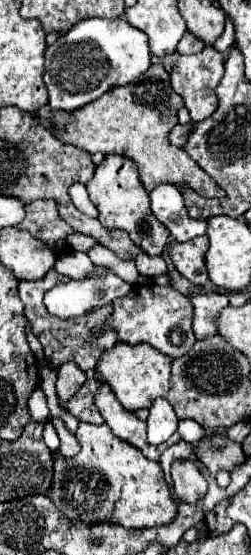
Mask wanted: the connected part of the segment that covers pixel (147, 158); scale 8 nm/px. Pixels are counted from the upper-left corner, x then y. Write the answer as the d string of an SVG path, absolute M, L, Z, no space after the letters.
M150 65L138 81L124 87L114 87L96 99L96 103L88 103L88 107L82 107L80 111L52 111L52 107L44 105L34 113L34 119L52 131L52 135L56 135L62 143L80 147L90 155L100 151L104 155L124 155L126 159L132 159L146 191L152 191L160 183L186 183L202 197L222 197L222 187L218 187L182 147L174 147L168 141L170 129L178 123L176 113L180 107L184 107L184 101L170 87L170 77L164 67Z

